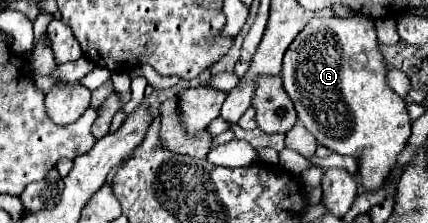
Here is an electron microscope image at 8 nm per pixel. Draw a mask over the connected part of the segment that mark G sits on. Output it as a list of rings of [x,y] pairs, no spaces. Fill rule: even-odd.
[[[369,16],[349,18],[313,18],[287,48],[283,58],[283,88],[295,104],[301,124],[317,138],[319,144],[337,154],[347,154],[359,164],[359,178],[365,192],[375,192],[397,168],[397,156],[411,136],[411,118],[403,98],[389,90],[385,82],[387,66],[377,48],[375,22]]]

